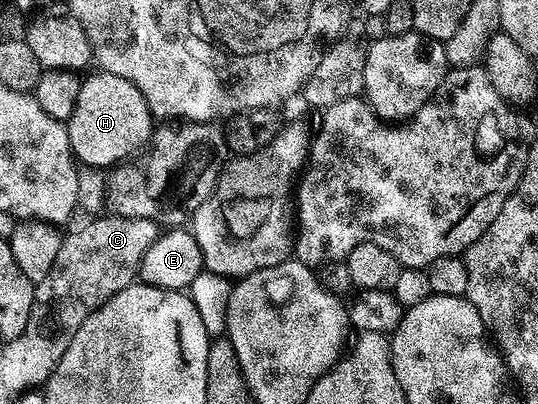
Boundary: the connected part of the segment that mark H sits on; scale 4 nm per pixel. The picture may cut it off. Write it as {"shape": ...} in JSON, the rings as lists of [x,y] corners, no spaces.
{"shape":[[[94,71],[82,81],[76,110],[72,112],[72,118],[65,121],[66,133],[71,150],[85,167],[110,170],[137,157],[149,145],[156,120],[150,114],[144,94],[140,94],[128,78],[120,78],[120,74],[111,72]]]}

